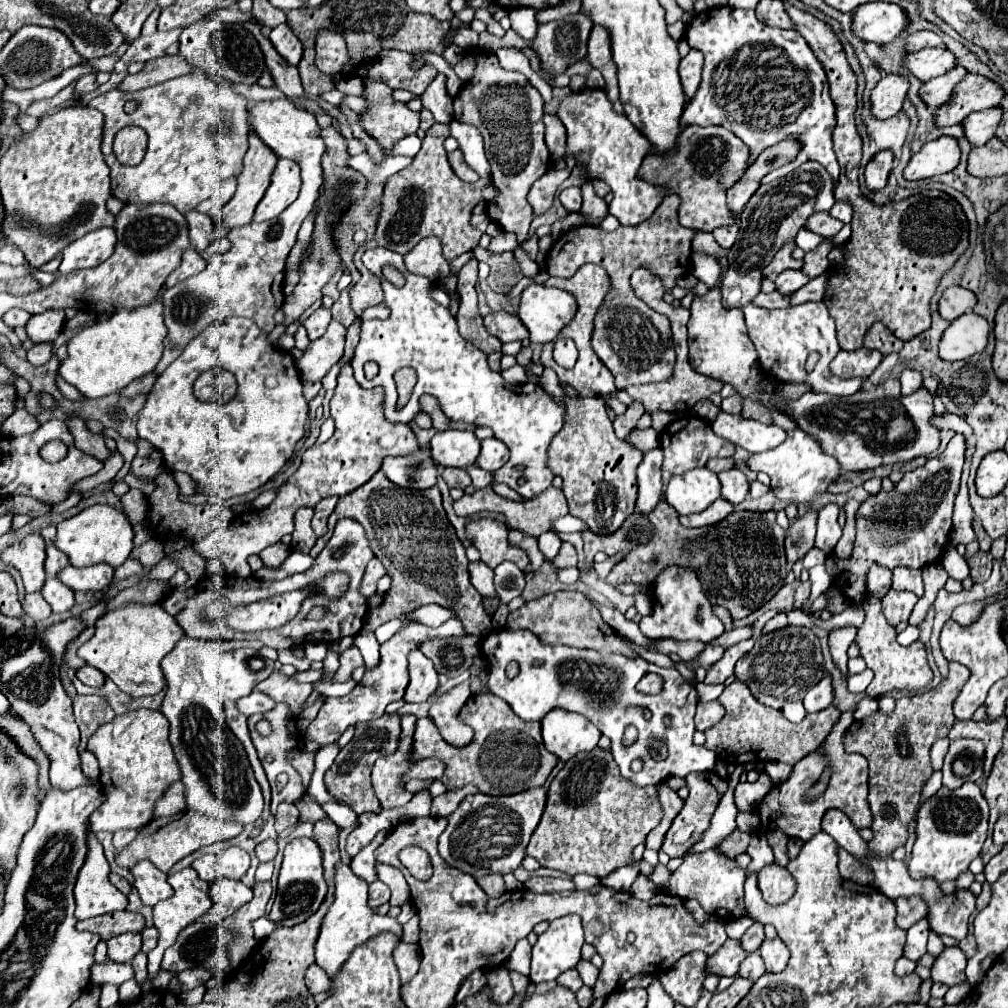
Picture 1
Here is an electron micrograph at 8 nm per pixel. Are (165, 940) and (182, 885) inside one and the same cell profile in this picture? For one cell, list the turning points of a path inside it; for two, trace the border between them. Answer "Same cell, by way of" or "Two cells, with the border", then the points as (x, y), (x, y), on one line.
Same cell, by way of (180, 911)

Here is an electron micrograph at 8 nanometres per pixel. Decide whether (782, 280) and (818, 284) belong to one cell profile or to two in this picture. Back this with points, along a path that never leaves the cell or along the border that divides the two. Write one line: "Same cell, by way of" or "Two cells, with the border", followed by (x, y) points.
Two cells, with the border (790, 297), (801, 287), (805, 288), (805, 285), (812, 278)

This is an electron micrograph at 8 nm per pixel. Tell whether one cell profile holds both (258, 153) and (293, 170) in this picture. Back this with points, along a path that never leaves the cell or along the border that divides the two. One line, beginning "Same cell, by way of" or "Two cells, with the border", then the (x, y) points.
Two cells, with the border (253, 221), (255, 209), (263, 195), (265, 195), (269, 183), (271, 183), (271, 175), (275, 170), (278, 158)

